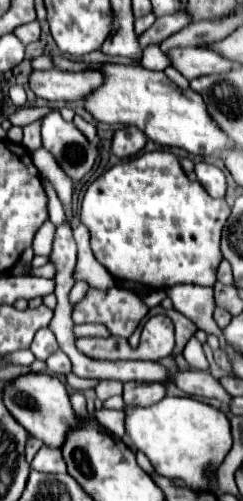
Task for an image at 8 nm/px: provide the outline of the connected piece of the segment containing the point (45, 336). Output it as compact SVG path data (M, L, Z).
M41 328L41 330L35 334L29 350L35 354L37 360L47 360L57 348L59 348L59 344L55 342L53 332L51 332L49 328Z

